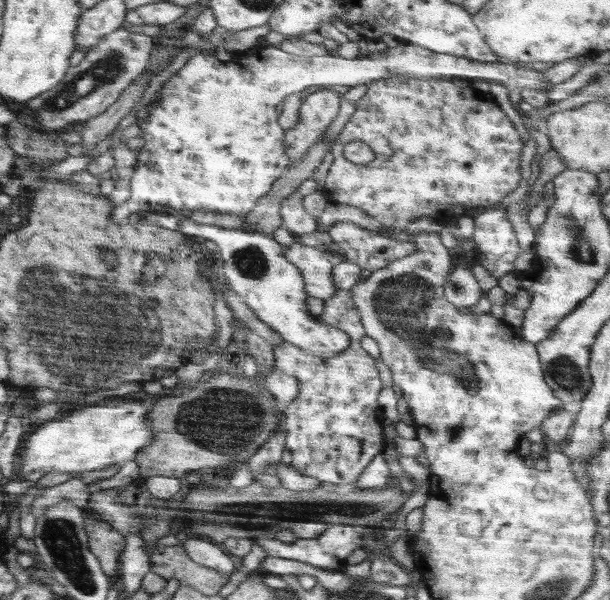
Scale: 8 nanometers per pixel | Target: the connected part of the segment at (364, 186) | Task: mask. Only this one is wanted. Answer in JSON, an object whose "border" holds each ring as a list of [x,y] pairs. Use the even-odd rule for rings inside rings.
{"border":[[[394,77],[376,80],[366,85],[366,94],[355,103],[356,109],[351,115],[352,118],[348,120],[346,126],[340,131],[340,135],[338,135],[331,148],[334,161],[326,176],[323,191],[324,196],[328,200],[361,208],[368,213],[369,216],[386,225],[388,227],[387,232],[391,232],[390,237],[400,239],[400,241],[406,241],[406,239],[412,237],[407,232],[406,226],[410,222],[420,218],[420,216],[430,216],[436,218],[436,220],[450,220],[453,216],[467,215],[479,206],[486,209],[500,202],[502,198],[508,196],[511,191],[518,188],[522,178],[520,155],[524,144],[522,144],[522,140],[520,140],[520,132],[512,125],[512,122],[507,118],[506,114],[502,112],[496,101],[490,99],[485,100],[482,94],[477,92],[472,86],[460,88],[454,85],[451,78],[446,79],[444,77],[428,77],[426,79],[420,77]],[[355,141],[362,141],[368,144],[374,151],[374,160],[363,165],[354,165],[349,160],[346,160],[346,157],[343,155],[344,147],[348,144],[353,144]]]}

